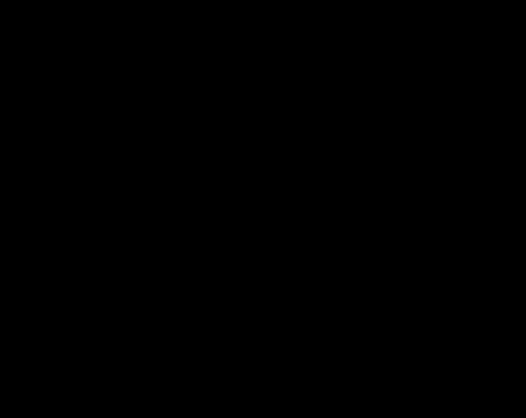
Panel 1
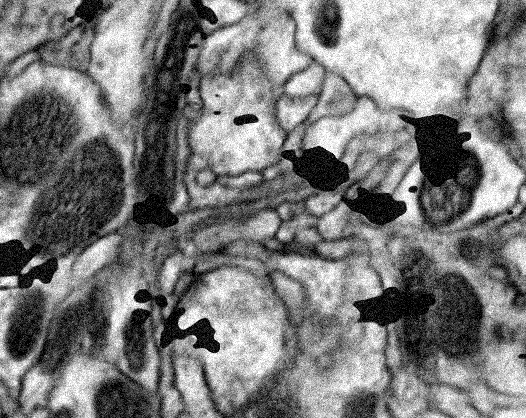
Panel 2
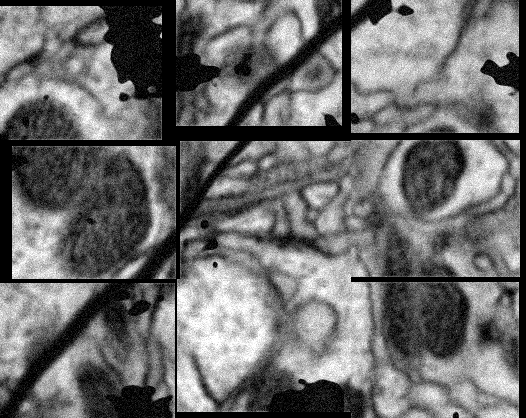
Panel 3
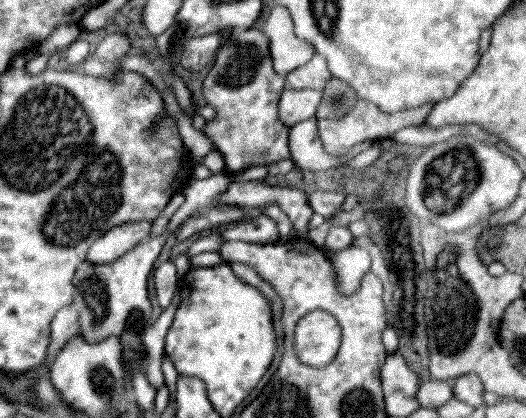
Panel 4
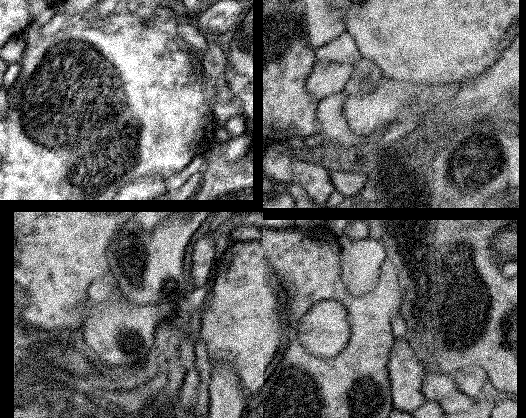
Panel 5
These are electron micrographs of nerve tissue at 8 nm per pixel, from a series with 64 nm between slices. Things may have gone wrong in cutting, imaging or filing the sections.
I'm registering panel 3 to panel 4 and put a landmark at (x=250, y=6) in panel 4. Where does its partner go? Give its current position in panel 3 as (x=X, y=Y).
(x=257, y=6)

